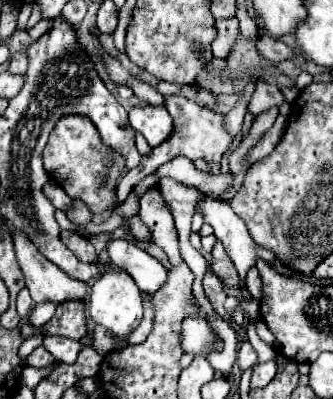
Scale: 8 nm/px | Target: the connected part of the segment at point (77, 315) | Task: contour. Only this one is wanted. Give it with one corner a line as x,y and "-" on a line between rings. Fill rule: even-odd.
69,300
69,302
59,304
55,316
41,328
31,326
29,322
25,322
21,326
23,340
29,340
37,334
41,334
41,336
59,334
59,336
67,336
73,340
81,340
83,336
89,334
87,318
85,318
85,302
83,300

